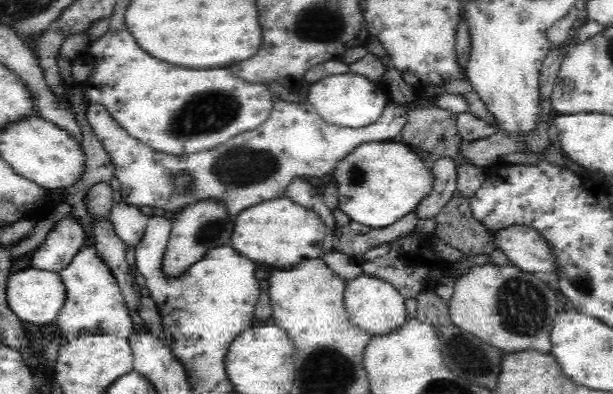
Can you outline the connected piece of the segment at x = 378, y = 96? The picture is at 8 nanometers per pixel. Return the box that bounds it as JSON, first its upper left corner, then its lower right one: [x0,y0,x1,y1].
[308,72,389,128]

